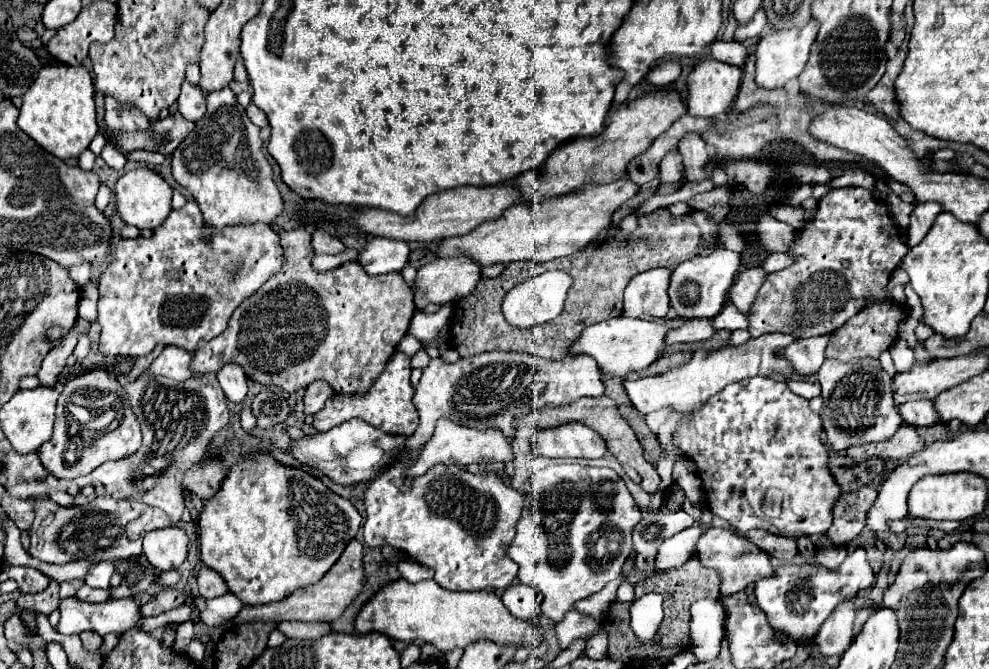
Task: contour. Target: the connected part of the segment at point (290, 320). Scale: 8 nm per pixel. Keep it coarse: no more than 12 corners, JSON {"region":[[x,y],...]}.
{"region":[[311,234],[193,354],[289,394],[365,394],[409,328],[401,274],[311,268]]}

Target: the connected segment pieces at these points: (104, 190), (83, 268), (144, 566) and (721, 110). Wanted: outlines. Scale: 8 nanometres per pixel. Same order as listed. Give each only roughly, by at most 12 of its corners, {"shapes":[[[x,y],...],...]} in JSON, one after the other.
{"shapes":[[[101,184],[95,199],[95,206],[104,211],[113,192]],[[81,264],[69,268],[69,274],[79,286],[87,284],[91,266]],[[145,556],[115,560],[121,584],[113,598],[133,598],[151,586],[155,566]],[[717,60],[689,74],[687,110],[725,114],[739,92],[741,70]]]}

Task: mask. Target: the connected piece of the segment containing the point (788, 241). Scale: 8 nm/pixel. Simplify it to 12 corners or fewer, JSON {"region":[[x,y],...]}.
{"region":[[765,214],[759,220],[759,242],[769,252],[785,252],[799,232]]}

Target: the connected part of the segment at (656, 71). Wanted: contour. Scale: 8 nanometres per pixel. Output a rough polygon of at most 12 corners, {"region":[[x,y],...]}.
{"region":[[663,62],[651,68],[647,80],[657,86],[669,86],[681,74],[677,62]]}

